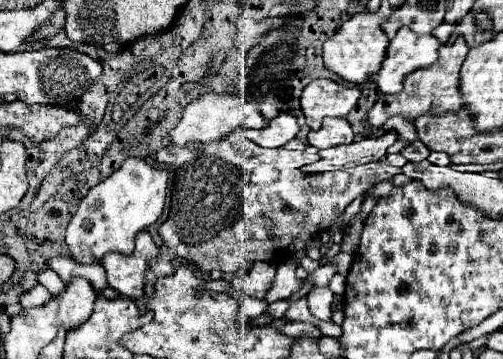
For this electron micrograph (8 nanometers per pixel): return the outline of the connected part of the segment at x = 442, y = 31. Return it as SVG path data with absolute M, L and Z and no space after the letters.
M441 23L441 25L433 31L433 35L435 35L441 43L447 43L447 39L449 39L449 35L455 31L455 27L457 27L457 23Z

